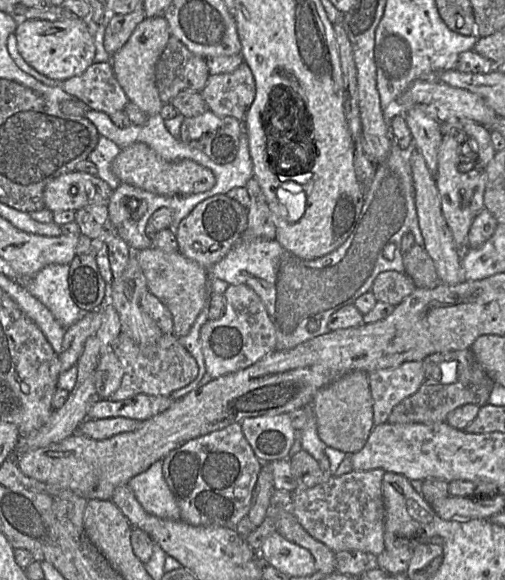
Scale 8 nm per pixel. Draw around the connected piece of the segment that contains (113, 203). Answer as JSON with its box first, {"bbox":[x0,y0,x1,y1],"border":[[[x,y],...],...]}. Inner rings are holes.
{"bbox":[108,183,153,251],"border":[[[120,183],[110,197],[108,206],[108,221],[113,225],[116,235],[122,238],[133,251],[153,247],[152,240],[145,234],[149,215],[131,214],[130,210],[140,210],[148,203],[135,200],[134,189],[130,184]],[[128,200],[132,200],[126,206]]]}

